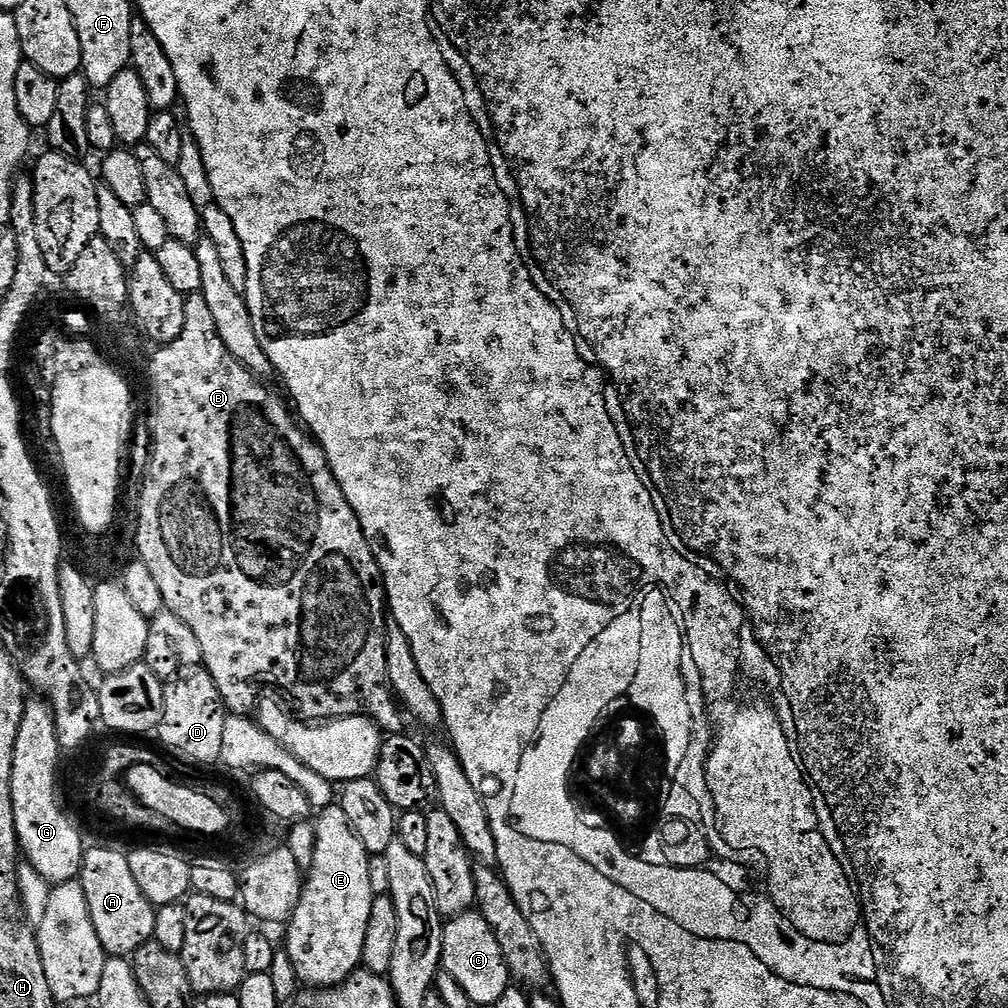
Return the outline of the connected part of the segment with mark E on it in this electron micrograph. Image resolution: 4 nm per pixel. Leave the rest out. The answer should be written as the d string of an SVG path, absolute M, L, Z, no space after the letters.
M333 802L328 808L319 809L317 816L314 820L316 845L312 867L307 869L306 879L300 890L300 901L292 911L292 919L286 924L286 929L288 928L286 951L294 962L297 977L305 985L314 988L335 988L362 964L362 942L366 942L366 922L370 922L373 898L368 865L370 854L362 846L358 834L350 826L350 818L346 818L346 810L342 810L339 803Z

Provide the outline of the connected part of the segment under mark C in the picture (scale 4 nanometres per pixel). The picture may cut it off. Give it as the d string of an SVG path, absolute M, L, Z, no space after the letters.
M475 910L453 916L445 923L440 962L443 971L450 973L457 980L458 986L470 994L473 1005L494 1006L510 987L506 958L502 958L498 938L494 938L494 930L490 930L486 918Z

